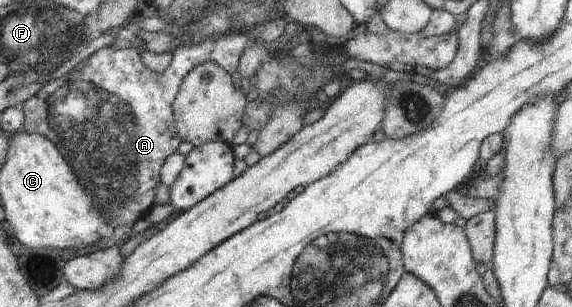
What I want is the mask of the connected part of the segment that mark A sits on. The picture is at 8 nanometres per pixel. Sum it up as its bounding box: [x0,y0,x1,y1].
[21,33,258,230]

